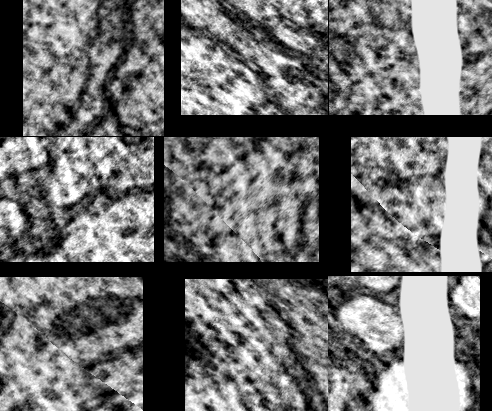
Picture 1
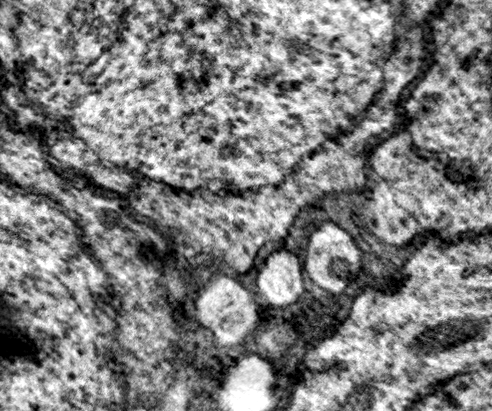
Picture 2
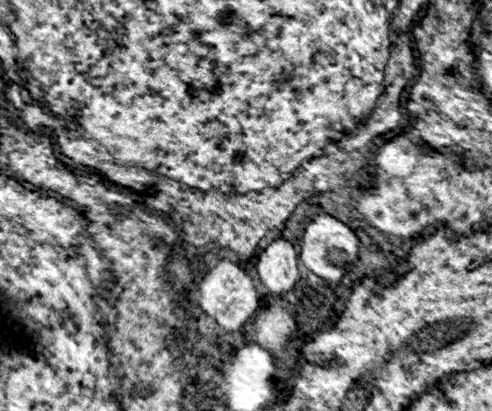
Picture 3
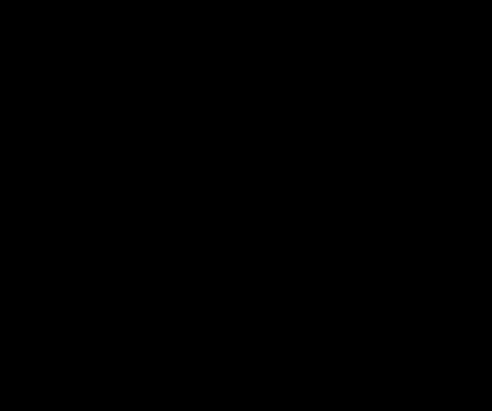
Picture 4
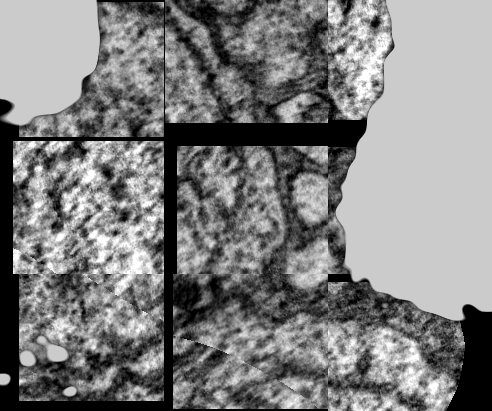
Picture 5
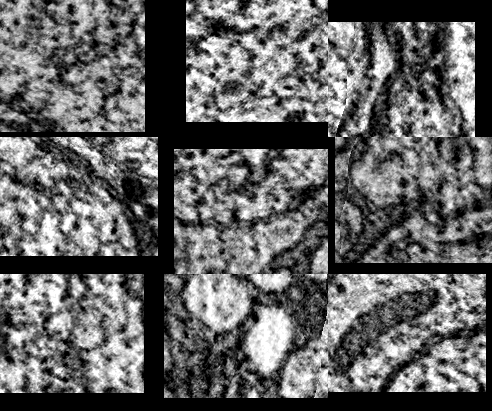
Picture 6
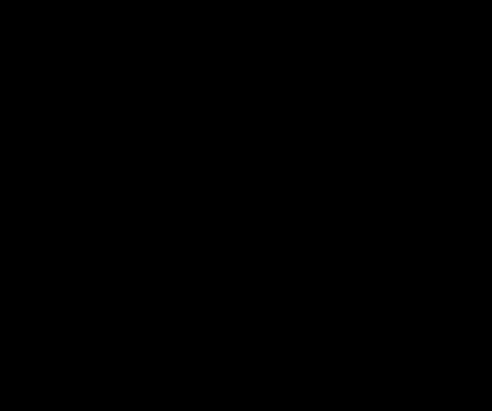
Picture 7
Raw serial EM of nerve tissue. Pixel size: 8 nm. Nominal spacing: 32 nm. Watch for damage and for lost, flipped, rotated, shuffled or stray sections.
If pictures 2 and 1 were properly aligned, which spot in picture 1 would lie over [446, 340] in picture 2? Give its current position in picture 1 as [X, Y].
[84, 324]

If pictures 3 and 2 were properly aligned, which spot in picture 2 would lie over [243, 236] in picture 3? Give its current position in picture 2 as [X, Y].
[240, 244]

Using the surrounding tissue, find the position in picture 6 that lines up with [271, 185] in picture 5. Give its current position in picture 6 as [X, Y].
[275, 251]

